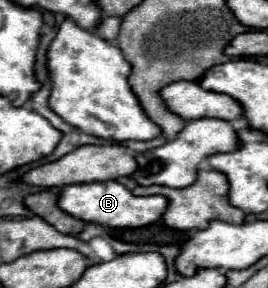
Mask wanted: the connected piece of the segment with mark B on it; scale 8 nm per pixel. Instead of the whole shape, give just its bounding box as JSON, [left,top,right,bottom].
[57,181,167,229]

